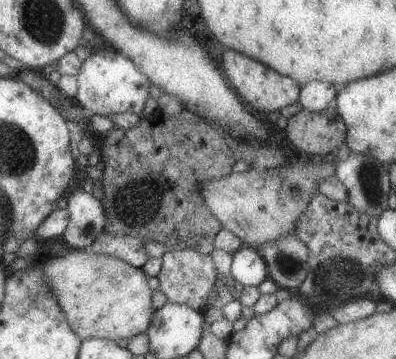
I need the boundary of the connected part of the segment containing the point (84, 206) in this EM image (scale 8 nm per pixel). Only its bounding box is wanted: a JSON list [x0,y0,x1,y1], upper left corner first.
[62,189,108,249]

